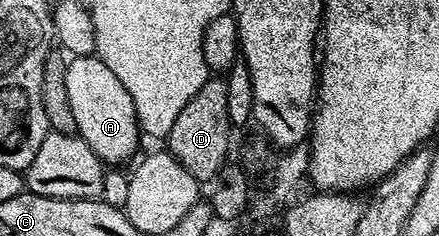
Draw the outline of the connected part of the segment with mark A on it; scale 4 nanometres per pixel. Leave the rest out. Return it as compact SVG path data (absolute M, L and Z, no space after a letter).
M72 56L68 60L66 95L70 97L70 106L74 109L76 132L100 161L116 166L119 165L116 163L135 154L136 147L142 141L142 133L134 102L130 94L126 94L126 86L118 82L118 74L114 74L114 70L110 70L110 66L106 66L99 56Z

